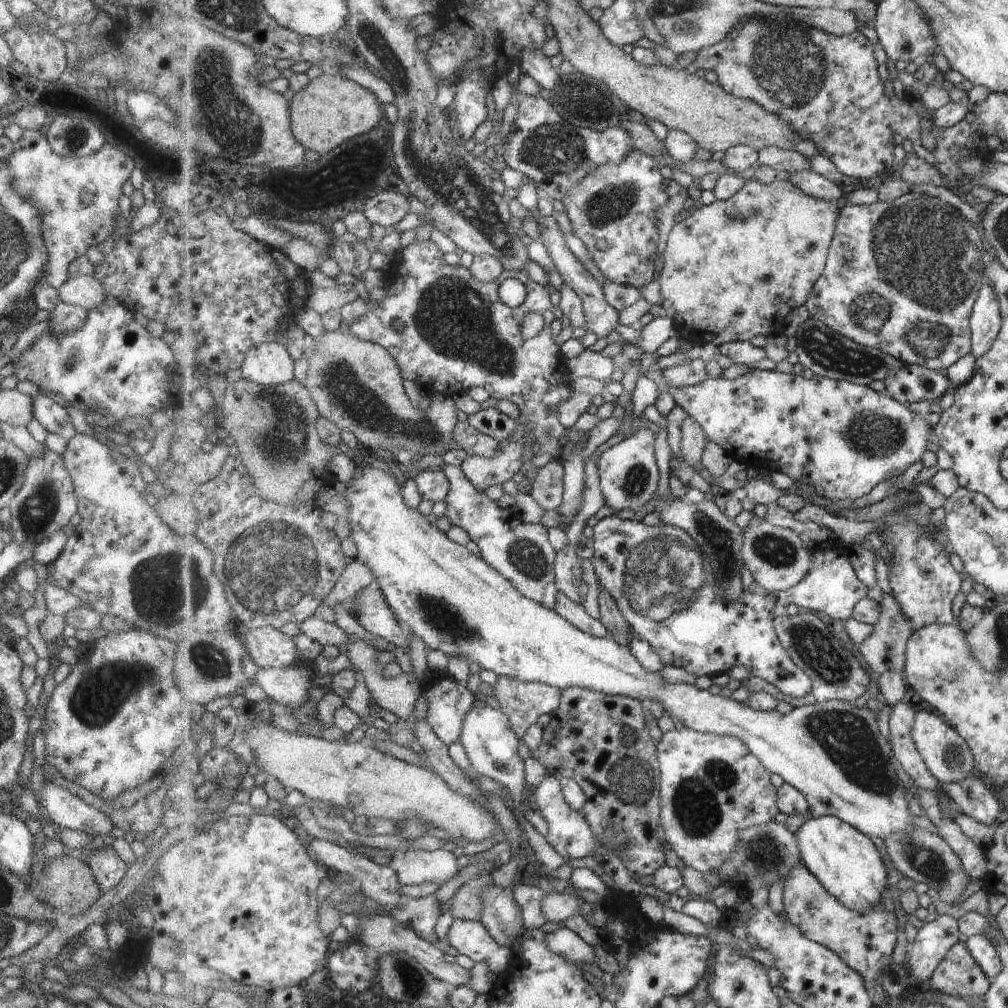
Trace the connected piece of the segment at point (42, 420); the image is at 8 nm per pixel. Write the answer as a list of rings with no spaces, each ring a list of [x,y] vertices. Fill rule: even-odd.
[[[40,392],[31,398],[33,401],[32,418],[35,418],[47,432],[53,432],[67,440],[76,433],[69,416],[61,406],[42,396]]]

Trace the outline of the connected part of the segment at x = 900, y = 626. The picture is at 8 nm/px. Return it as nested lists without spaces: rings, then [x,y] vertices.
[[[883,593],[880,603],[883,610],[880,621],[875,626],[875,631],[865,642],[856,647],[857,654],[867,662],[867,666],[875,672],[877,679],[888,670],[894,670],[903,674],[906,667],[907,641],[915,632],[902,613],[901,605],[893,594]]]

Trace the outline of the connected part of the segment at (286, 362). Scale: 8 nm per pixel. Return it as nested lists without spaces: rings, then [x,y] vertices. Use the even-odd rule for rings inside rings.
[[[281,342],[259,343],[252,346],[243,361],[242,378],[274,387],[295,380],[296,362]]]

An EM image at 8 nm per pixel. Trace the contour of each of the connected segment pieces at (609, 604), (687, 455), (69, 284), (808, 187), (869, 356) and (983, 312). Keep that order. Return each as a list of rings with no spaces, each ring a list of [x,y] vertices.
[[[600,588],[598,606],[601,614],[600,621],[610,632],[611,638],[621,646],[629,649],[631,641],[634,638],[629,632],[629,630],[631,630],[630,624],[627,622],[625,616],[623,616],[617,601],[603,588]]]
[[[681,411],[684,417],[681,430],[681,452],[686,463],[693,467],[702,464],[703,453],[708,443],[708,434],[705,429],[691,417]]]
[[[90,274],[67,277],[56,288],[61,302],[80,306],[86,311],[102,302],[105,294],[103,287]]]
[[[812,168],[796,172],[789,177],[789,181],[805,194],[830,203],[835,203],[839,198],[843,198],[843,194],[846,194],[841,190],[840,185],[837,186],[831,179],[816,173]]]
[[[813,317],[807,318],[798,327],[795,336],[798,342],[795,351],[799,362],[805,369],[809,368],[814,375],[836,381],[851,381],[858,385],[868,385],[875,380],[885,380],[889,375],[905,366],[903,361],[897,360],[894,356],[888,355],[882,350],[856,343]]]
[[[990,283],[979,290],[979,296],[973,305],[970,325],[972,326],[972,353],[975,358],[985,354],[1000,329],[998,302],[991,290]]]

